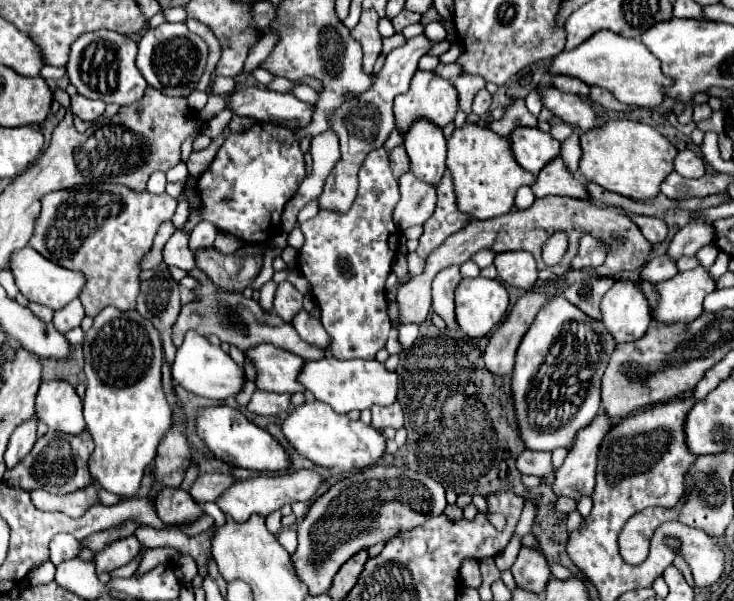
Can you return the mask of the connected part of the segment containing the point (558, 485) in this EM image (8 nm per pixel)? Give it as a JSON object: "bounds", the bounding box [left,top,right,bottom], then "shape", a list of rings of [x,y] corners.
{"bounds":[552,411,612,501],"shape":[[[600,411],[600,415],[576,435],[572,451],[554,473],[552,491],[556,497],[570,497],[578,501],[582,495],[592,495],[600,439],[604,439],[612,425],[610,417]]]}

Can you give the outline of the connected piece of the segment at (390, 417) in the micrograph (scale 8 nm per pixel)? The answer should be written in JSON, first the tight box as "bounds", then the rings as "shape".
{"bounds":[372,401,404,429],"shape":[[[396,401],[392,407],[372,407],[372,427],[382,429],[382,427],[392,427],[400,429],[404,425],[404,415],[402,407]]]}

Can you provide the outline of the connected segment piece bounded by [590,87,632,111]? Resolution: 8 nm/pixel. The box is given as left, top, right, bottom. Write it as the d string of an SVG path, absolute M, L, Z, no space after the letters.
M590 87L590 101L602 105L604 109L612 109L612 111L630 111L632 107L620 103L610 91L602 89L602 87Z

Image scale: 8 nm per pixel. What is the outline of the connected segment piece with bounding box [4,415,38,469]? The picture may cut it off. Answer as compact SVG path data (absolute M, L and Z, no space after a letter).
M36 415L30 417L28 421L20 423L10 441L8 441L8 449L6 449L6 455L4 455L4 463L8 469L12 469L20 459L24 459L24 455L28 455L28 451L34 447L36 443L36 427L38 427L38 419Z

